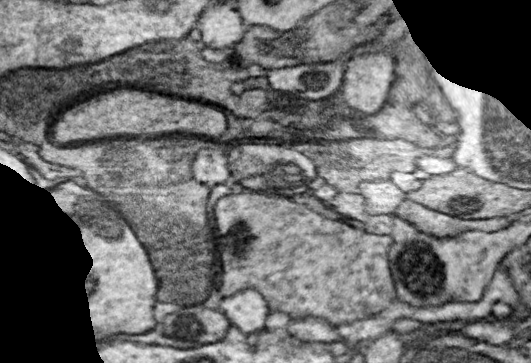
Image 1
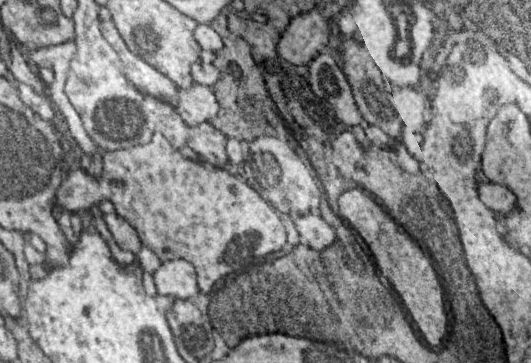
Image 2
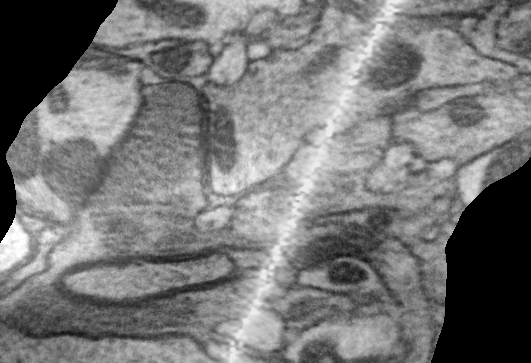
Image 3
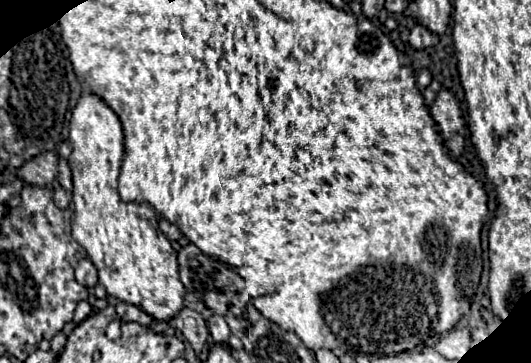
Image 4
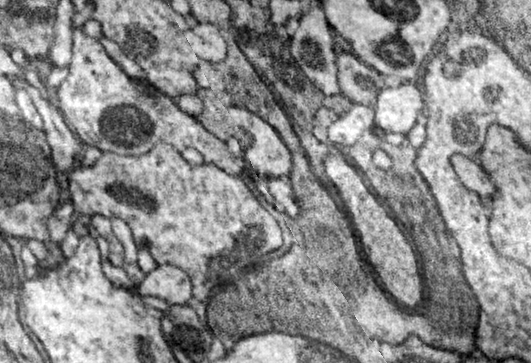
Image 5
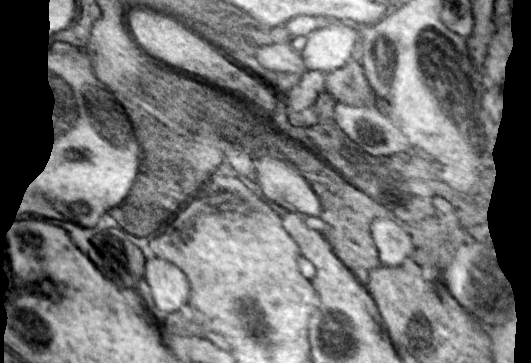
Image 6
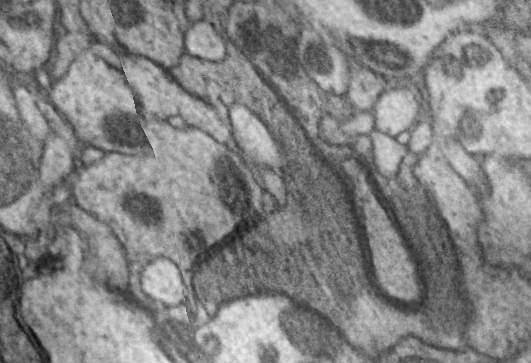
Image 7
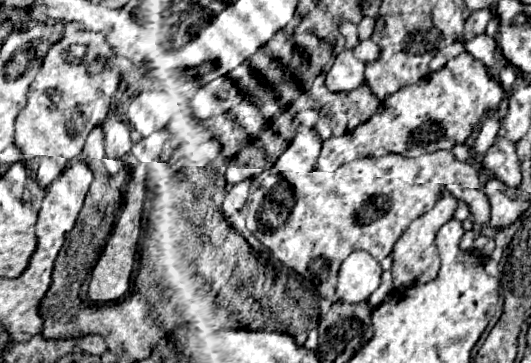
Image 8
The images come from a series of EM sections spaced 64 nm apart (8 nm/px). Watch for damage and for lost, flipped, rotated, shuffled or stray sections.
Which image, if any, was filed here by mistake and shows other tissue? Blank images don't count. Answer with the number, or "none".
4

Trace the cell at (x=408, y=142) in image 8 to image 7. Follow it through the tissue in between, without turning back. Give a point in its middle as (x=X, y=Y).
(x=107, y=108)

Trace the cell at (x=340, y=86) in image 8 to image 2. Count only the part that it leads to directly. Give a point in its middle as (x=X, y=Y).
(x=204, y=75)

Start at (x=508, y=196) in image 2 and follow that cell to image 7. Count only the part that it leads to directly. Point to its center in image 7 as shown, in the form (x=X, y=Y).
(x=464, y=164)

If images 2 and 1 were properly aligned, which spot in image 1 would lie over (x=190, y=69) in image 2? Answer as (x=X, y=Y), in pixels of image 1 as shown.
(x=419, y=188)

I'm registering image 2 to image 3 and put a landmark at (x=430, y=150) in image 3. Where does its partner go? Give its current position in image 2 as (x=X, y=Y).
(x=192, y=52)

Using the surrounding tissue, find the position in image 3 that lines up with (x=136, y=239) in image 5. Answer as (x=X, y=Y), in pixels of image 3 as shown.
(x=280, y=51)

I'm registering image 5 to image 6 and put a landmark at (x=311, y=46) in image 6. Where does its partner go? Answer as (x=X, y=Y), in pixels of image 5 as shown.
(x=395, y=125)

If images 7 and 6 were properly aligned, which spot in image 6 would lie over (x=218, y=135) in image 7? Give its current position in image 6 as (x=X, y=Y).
(x=289, y=224)

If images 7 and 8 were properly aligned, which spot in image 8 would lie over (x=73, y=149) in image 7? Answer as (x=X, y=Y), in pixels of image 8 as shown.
(x=483, y=145)

